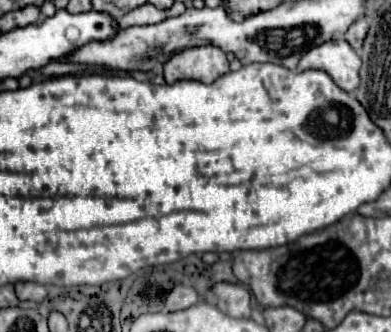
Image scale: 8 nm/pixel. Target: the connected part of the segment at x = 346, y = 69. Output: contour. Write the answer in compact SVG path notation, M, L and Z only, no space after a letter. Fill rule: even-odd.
M325 41L323 45L317 45L309 49L301 61L299 61L299 71L305 69L321 69L333 77L337 85L345 91L353 91L359 85L359 67L361 59L353 51L353 47L345 41Z

